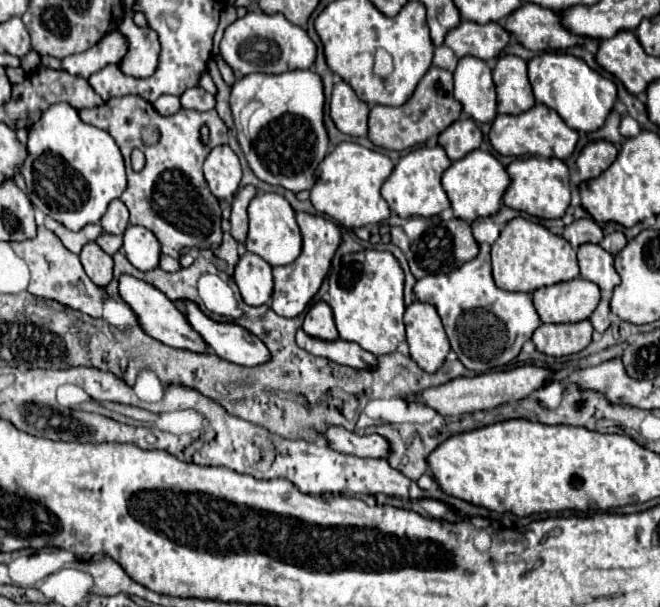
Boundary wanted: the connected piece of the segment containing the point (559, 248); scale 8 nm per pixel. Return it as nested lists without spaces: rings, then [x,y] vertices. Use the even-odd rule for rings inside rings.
[[[514,218],[500,232],[498,240],[492,244],[492,276],[498,288],[528,292],[542,286],[552,286],[558,282],[568,282],[580,276],[576,250],[562,238],[548,232],[544,226],[534,224],[524,218]]]

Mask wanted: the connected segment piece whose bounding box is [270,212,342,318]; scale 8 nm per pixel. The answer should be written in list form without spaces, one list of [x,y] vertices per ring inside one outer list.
[[[296,212],[296,220],[302,230],[302,254],[292,264],[274,268],[274,294],[270,300],[270,308],[284,318],[294,318],[306,310],[320,290],[330,270],[330,262],[342,244],[342,232],[332,220],[308,212]]]

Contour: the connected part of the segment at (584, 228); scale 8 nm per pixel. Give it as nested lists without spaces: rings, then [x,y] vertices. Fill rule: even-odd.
[[[580,218],[580,220],[574,220],[570,226],[566,226],[564,232],[562,232],[562,236],[574,248],[580,248],[586,242],[598,244],[602,240],[602,228],[592,218]]]

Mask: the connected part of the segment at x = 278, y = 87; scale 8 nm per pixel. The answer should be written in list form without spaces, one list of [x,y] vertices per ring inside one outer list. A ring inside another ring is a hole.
[[[302,70],[302,72],[284,72],[282,76],[244,76],[242,80],[238,80],[232,86],[232,94],[230,94],[230,106],[232,106],[232,114],[234,114],[234,122],[236,122],[236,130],[238,130],[238,142],[242,146],[242,152],[252,168],[252,172],[272,184],[272,186],[282,186],[294,194],[302,192],[302,190],[310,190],[316,184],[316,168],[318,164],[324,160],[324,156],[328,154],[328,130],[324,124],[324,88],[322,88],[322,80],[316,72],[312,70]],[[258,100],[262,106],[252,114],[250,124],[248,124],[248,132],[242,132],[242,126],[238,122],[238,114],[240,110],[252,102]]]

